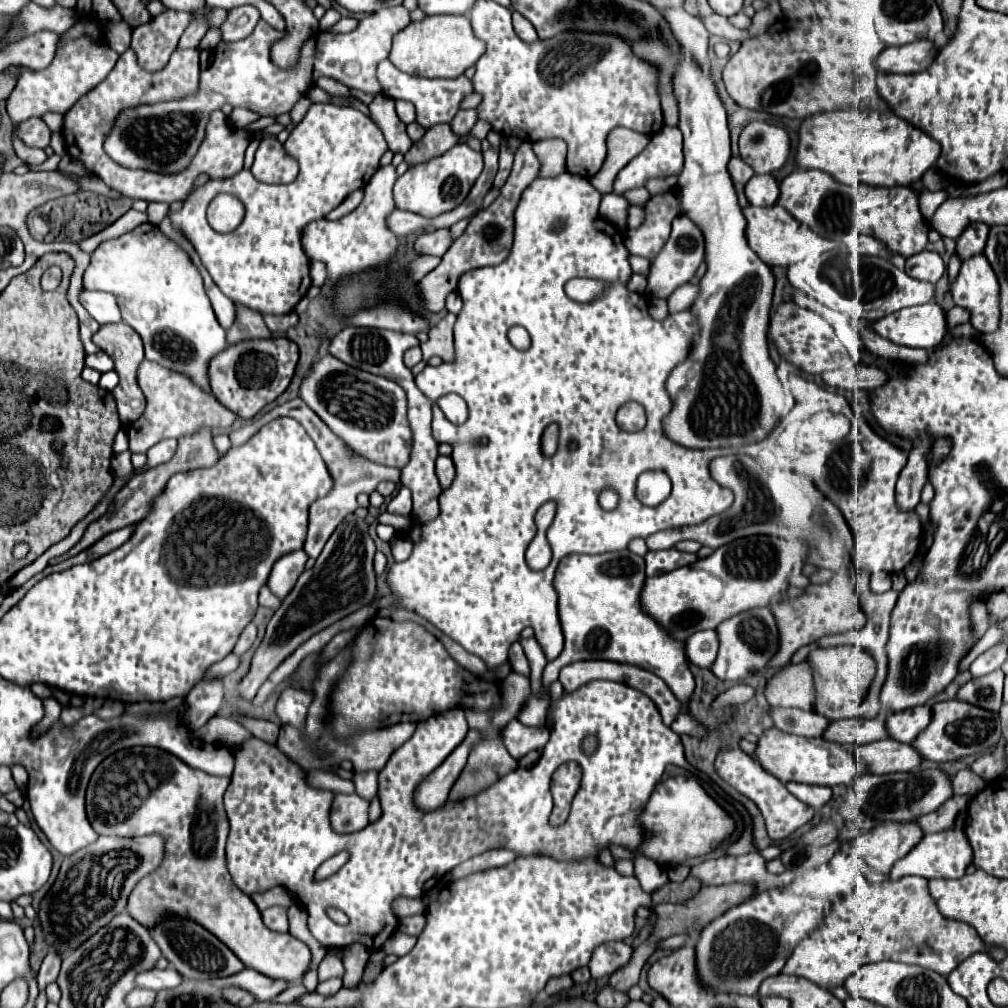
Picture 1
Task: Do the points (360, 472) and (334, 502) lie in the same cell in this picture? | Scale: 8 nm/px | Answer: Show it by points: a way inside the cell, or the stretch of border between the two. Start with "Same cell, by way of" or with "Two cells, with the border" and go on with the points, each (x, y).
Same cell, by way of (337, 486)

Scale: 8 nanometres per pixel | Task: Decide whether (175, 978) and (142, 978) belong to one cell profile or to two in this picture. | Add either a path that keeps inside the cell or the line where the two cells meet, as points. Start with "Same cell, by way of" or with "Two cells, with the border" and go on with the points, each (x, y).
Same cell, by way of (159, 974)

